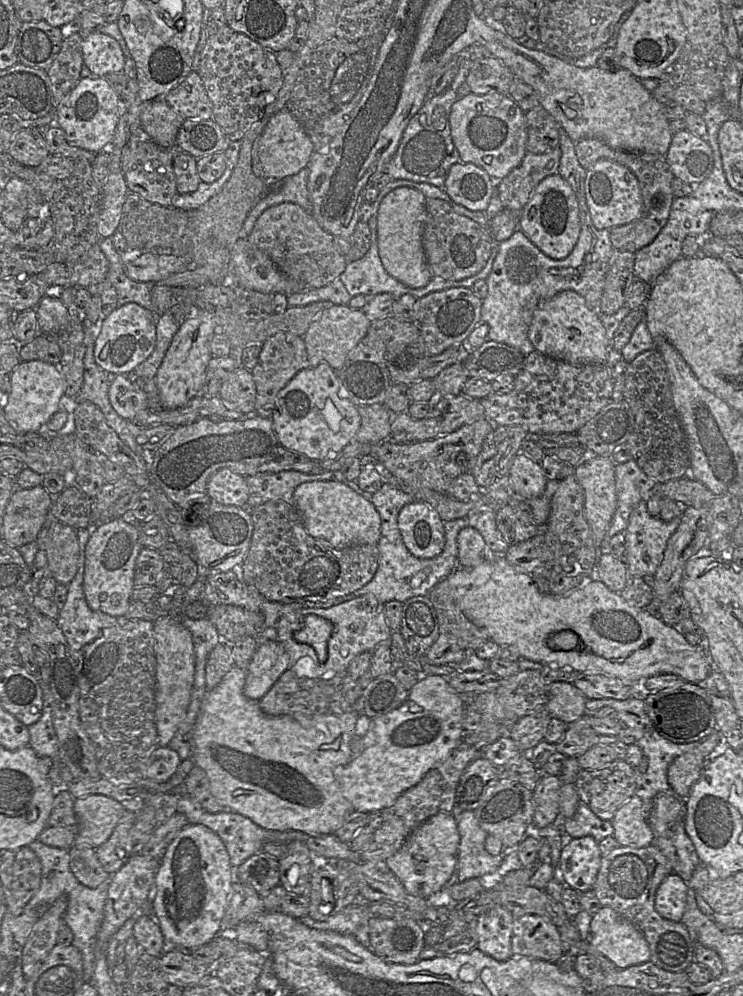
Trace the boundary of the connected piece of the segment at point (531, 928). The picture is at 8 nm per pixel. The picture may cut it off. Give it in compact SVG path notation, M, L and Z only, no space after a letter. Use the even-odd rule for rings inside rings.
M539 915L515 918L512 928L512 953L555 963L563 954L558 927Z

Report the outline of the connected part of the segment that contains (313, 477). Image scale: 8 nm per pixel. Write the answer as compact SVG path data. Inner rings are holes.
M285 470L249 476L246 480L249 486L248 507L253 509L277 499L293 504L295 489L305 482L321 481L321 475Z

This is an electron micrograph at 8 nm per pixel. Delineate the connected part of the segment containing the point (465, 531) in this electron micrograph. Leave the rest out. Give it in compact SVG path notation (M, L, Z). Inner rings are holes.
M470 525L461 529L457 536L458 565L474 567L490 557L484 538Z

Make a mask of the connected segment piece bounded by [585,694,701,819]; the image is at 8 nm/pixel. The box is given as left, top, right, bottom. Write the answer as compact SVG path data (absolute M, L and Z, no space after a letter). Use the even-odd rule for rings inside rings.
M639 694L633 695L625 700L617 700L613 698L603 699L587 699L585 707L588 711L595 711L602 707L609 706L613 708L622 721L623 725L630 728L633 731L633 735L636 739L636 744L641 748L643 754L648 759L648 768L642 773L635 768L636 776L636 789L635 795L640 797L645 804L646 819L648 813L652 807L655 796L660 792L667 792L669 794L675 794L671 789L668 778L667 770L671 762L678 756L685 754L700 745L700 741L691 743L674 743L661 736L655 729L652 721L645 711L644 699L639 697Z

